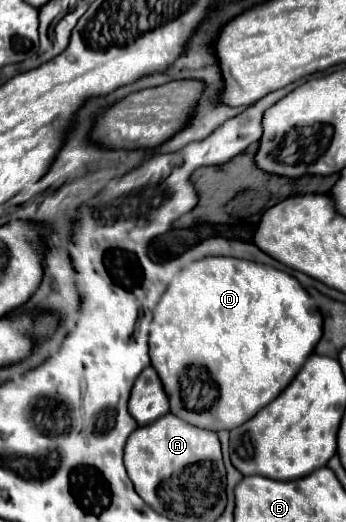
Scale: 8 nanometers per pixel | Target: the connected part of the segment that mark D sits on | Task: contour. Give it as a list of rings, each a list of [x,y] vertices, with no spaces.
[[[205,257],[187,265],[153,309],[149,357],[169,397],[171,413],[211,431],[235,429],[269,405],[295,377],[323,335],[323,317],[295,277],[269,265],[235,257]]]

